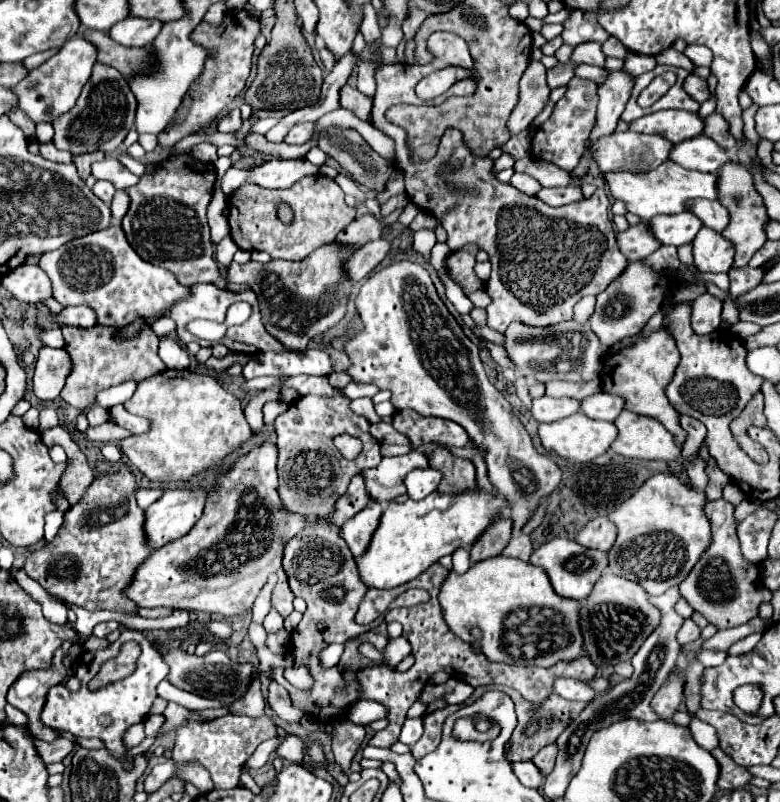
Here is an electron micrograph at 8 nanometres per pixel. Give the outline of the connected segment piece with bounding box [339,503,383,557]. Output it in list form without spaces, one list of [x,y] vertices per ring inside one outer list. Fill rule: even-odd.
[[[373,503],[373,505],[365,507],[363,511],[359,511],[355,517],[347,519],[347,523],[341,525],[339,535],[345,539],[347,547],[351,549],[351,553],[355,557],[359,557],[367,549],[369,539],[371,539],[373,531],[377,529],[381,513],[383,513],[383,507],[379,503]]]

